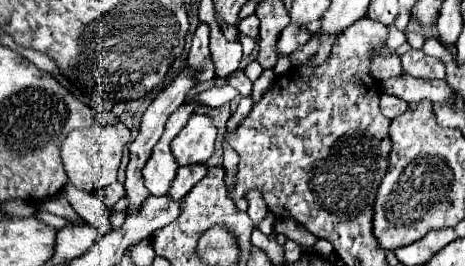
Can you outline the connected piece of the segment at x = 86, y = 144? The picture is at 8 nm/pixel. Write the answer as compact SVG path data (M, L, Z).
M117 122L113 126L89 126L69 132L69 136L61 144L61 160L69 182L85 192L95 192L113 184L117 180L123 148L125 144L129 144L129 140L131 130L123 122Z

